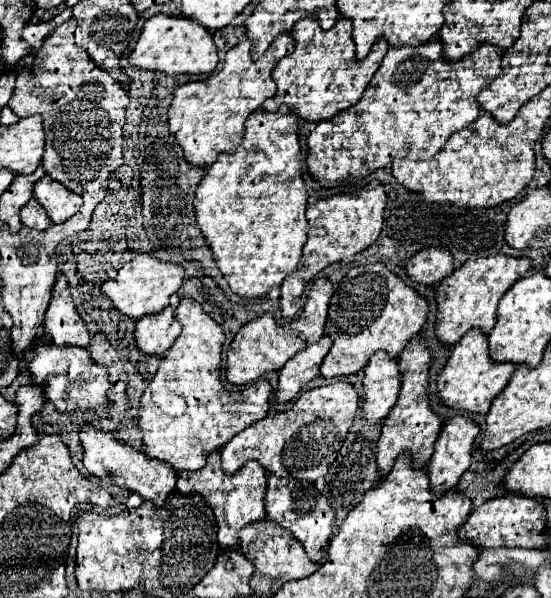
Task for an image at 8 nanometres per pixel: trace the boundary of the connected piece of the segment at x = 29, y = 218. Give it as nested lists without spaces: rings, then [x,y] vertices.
[[[31,199],[23,209],[21,209],[21,221],[25,227],[31,227],[31,229],[49,229],[53,225],[53,221],[47,217],[45,209],[35,201]]]

